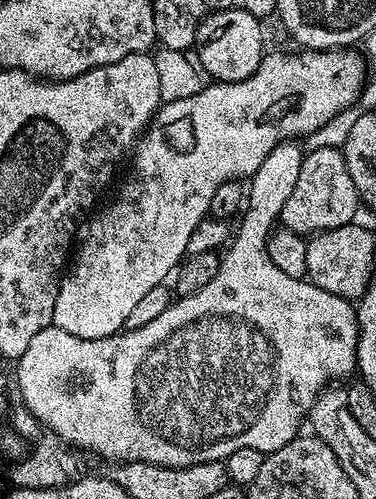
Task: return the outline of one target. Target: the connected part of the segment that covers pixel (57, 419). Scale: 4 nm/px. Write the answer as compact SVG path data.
M244 222L238 223L237 229L233 234L233 241L226 247L225 253L222 255L219 271L217 276L213 276L213 280L209 280L209 284L205 284L205 288L201 288L195 294L189 295L188 298L179 298L172 301L170 306L165 308L165 312L161 312L161 316L157 316L157 320L149 320L149 324L145 324L136 330L124 329L118 334L112 334L110 338L78 338L64 330L58 330L53 324L48 326L46 330L37 332L37 336L33 336L33 340L29 340L29 348L25 348L25 352L17 360L19 366L19 394L23 397L26 413L32 414L38 420L40 426L46 428L56 438L62 440L68 447L80 446L83 450L88 450L91 454L100 454L103 458L112 458L112 463L126 464L128 462L151 462L155 466L192 466L193 464L201 464L202 462L223 462L231 453L239 448L253 448L260 451L264 456L273 453L277 448L281 448L285 444L289 444L299 433L299 425L304 425L305 419L308 417L308 410L314 404L315 398L319 392L328 385L330 378L343 378L347 373L356 369L355 349L359 343L359 320L357 310L348 299L325 292L321 287L315 286L310 280L300 280L293 276L285 276L285 272L281 272L281 268L277 268L277 264L273 264L273 260L269 260L267 255L267 236L265 232L255 232L255 228L247 228Z

